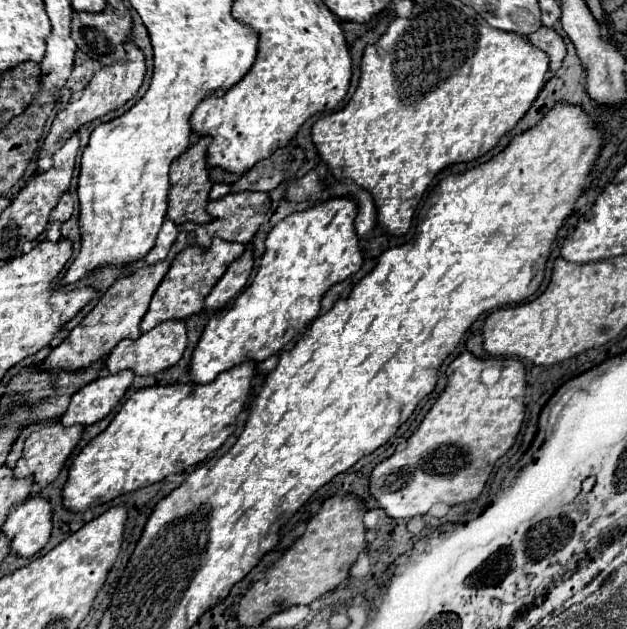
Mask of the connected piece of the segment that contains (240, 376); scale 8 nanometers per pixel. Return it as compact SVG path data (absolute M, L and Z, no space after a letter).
M255 363L237 365L221 375L209 385L169 385L169 387L147 387L135 391L121 411L115 415L111 425L97 435L83 451L73 459L69 467L67 483L63 485L63 507L67 511L81 513L89 507L103 505L119 495L137 491L141 487L163 481L167 475L187 471L195 465L201 465L213 451L217 451L237 429L237 415L245 407L251 379L255 373Z

